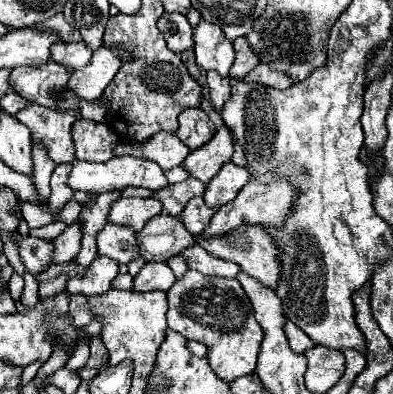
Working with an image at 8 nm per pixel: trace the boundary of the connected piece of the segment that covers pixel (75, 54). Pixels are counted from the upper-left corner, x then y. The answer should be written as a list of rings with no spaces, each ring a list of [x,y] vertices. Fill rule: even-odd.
[[[54,43],[54,47],[50,47],[50,59],[66,69],[84,67],[90,61],[90,55],[92,51],[86,49],[84,43]]]

